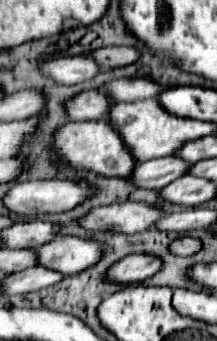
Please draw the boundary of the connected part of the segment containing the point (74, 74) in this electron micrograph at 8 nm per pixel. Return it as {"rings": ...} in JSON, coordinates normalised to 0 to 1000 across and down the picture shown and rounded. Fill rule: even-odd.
{"rings":[[[378,161],[267,167],[240,179],[212,179],[194,191],[194,214],[212,214],[267,249],[350,249],[479,214],[479,196],[452,191],[442,179],[415,179],[415,167],[378,167]]]}

